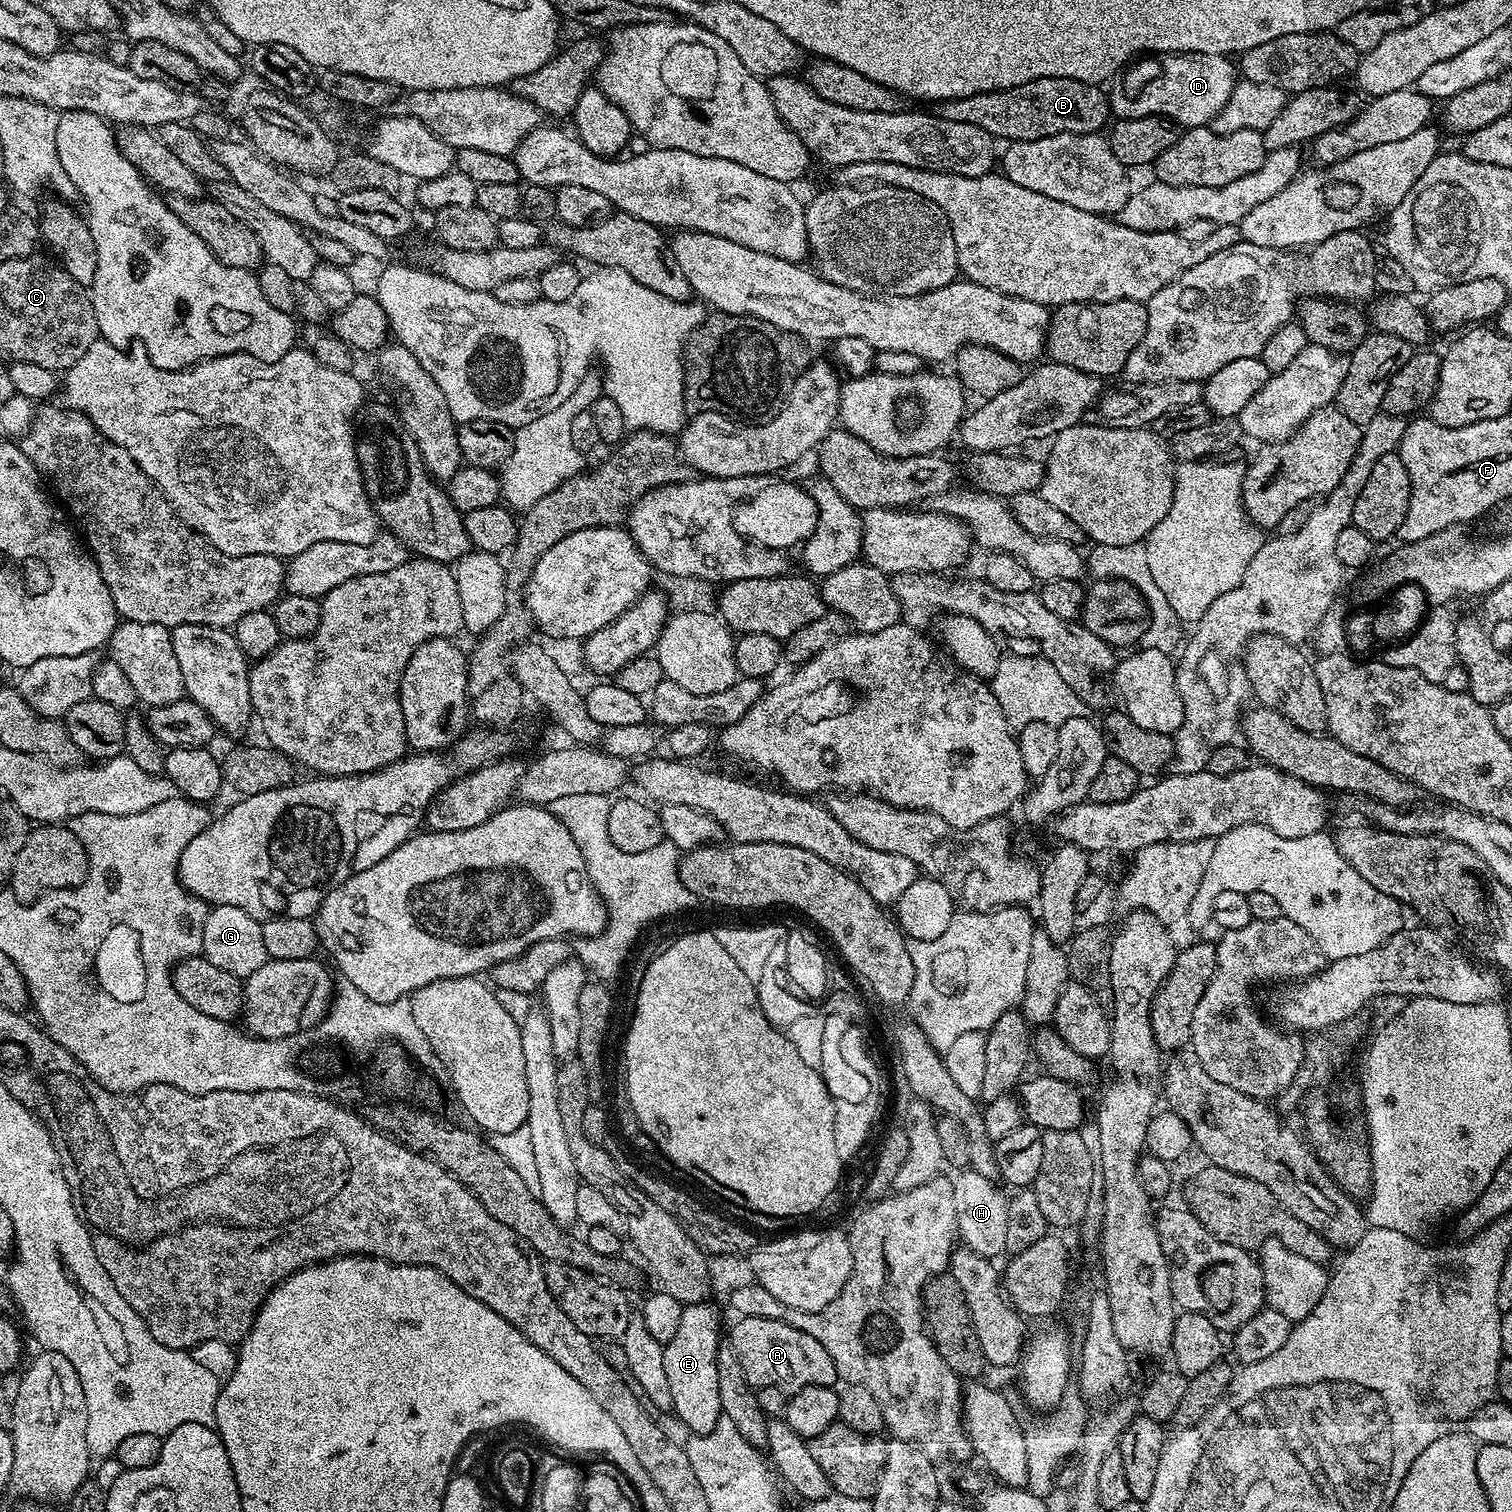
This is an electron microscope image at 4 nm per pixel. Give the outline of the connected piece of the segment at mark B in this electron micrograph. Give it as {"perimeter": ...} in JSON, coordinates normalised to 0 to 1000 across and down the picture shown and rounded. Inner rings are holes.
{"perimeter":[[[687,52],[676,54],[676,57],[663,58],[662,61],[622,66],[618,74],[628,81],[647,83],[664,94],[693,91],[703,87],[710,89],[727,88],[729,82],[733,81],[733,63],[730,60],[727,56],[713,54],[710,52]]]}

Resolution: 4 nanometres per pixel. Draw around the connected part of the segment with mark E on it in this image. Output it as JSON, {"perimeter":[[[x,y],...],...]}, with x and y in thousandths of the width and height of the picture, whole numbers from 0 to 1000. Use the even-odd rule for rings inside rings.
{"perimeter":[[[470,862],[453,862],[451,872],[446,885],[439,890],[438,901],[440,903],[440,911],[443,913],[444,933],[456,945],[458,950],[470,948],[475,943],[476,925],[475,925],[475,901],[474,893],[475,870]]]}

